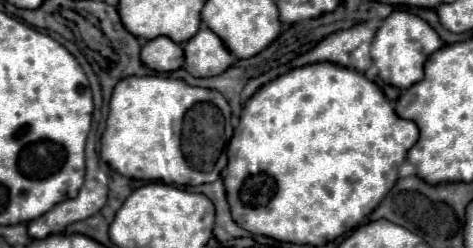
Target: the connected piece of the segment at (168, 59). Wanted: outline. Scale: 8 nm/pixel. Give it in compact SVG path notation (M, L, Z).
M156 37L150 39L142 47L142 63L148 65L154 71L166 73L166 71L176 71L184 63L184 51L178 43L174 43L168 37Z

